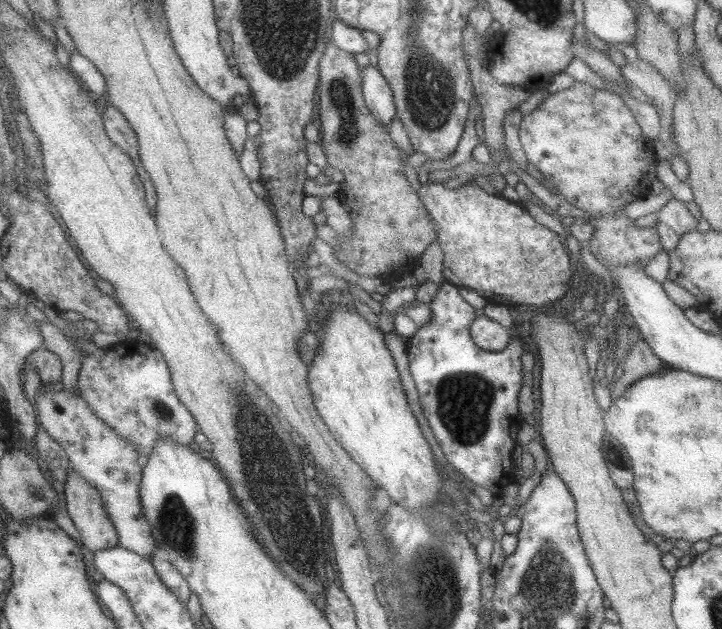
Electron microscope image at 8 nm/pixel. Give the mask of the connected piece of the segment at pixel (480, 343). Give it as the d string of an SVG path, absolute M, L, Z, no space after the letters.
M482 315L475 318L469 326L470 337L473 342L481 349L491 352L502 351L508 340L512 337L508 328L504 328L501 324L489 320Z

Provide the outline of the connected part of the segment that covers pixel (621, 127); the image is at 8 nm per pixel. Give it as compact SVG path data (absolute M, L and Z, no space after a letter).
M575 81L568 88L553 94L549 93L549 96L543 98L531 113L521 118L518 127L518 139L522 146L524 155L528 160L528 164L535 165L535 167L539 169L539 172L543 174L543 177L547 179L555 189L557 189L558 194L561 195L569 205L572 205L573 207L576 207L581 211L585 211L595 217L591 220L587 220L588 223L595 226L595 231L593 232L591 239L586 243L589 244L589 251L591 251L593 257L595 257L601 265L604 265L607 270L611 269L611 267L617 266L643 265L650 259L653 259L654 255L657 255L657 253L662 251L658 240L658 234L654 226L650 228L635 227L632 224L632 221L634 220L627 218L620 212L624 205L632 203L636 198L638 198L637 194L641 194L641 192L650 192L649 183L651 184L656 180L656 164L658 162L653 151L652 141L641 135L639 125L637 125L635 118L627 107L628 106L621 99L621 96L613 92L594 88L583 81Z

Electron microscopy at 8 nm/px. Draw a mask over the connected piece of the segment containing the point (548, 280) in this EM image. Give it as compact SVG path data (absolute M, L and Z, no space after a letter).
M473 182L448 190L441 183L424 183L416 193L430 215L436 230L436 242L443 252L440 270L445 281L456 287L474 290L491 305L530 304L556 305L571 284L569 252L561 245L562 239L549 228L537 224L519 203L486 194Z

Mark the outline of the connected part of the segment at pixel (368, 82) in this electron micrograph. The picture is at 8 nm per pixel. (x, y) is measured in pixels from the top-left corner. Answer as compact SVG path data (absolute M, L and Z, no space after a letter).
M369 63L361 67L361 88L365 104L373 118L388 127L395 117L393 95L387 81Z

